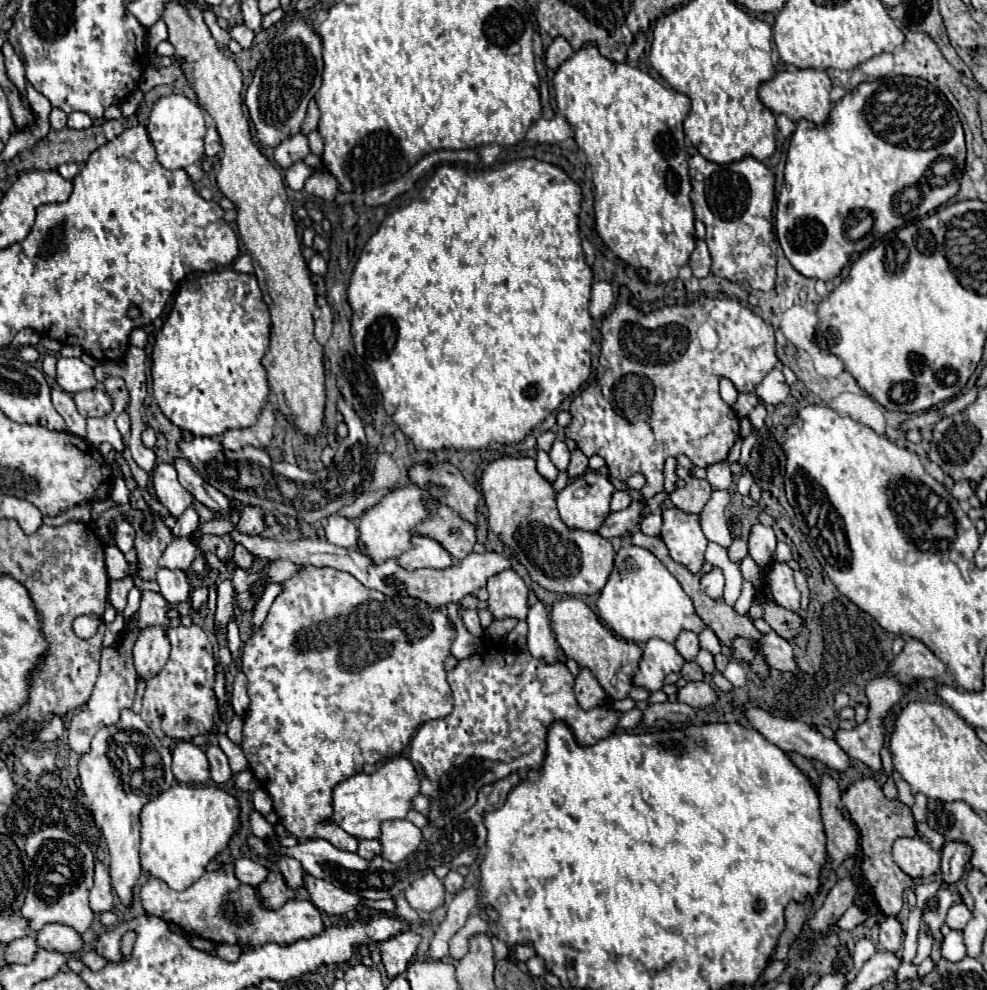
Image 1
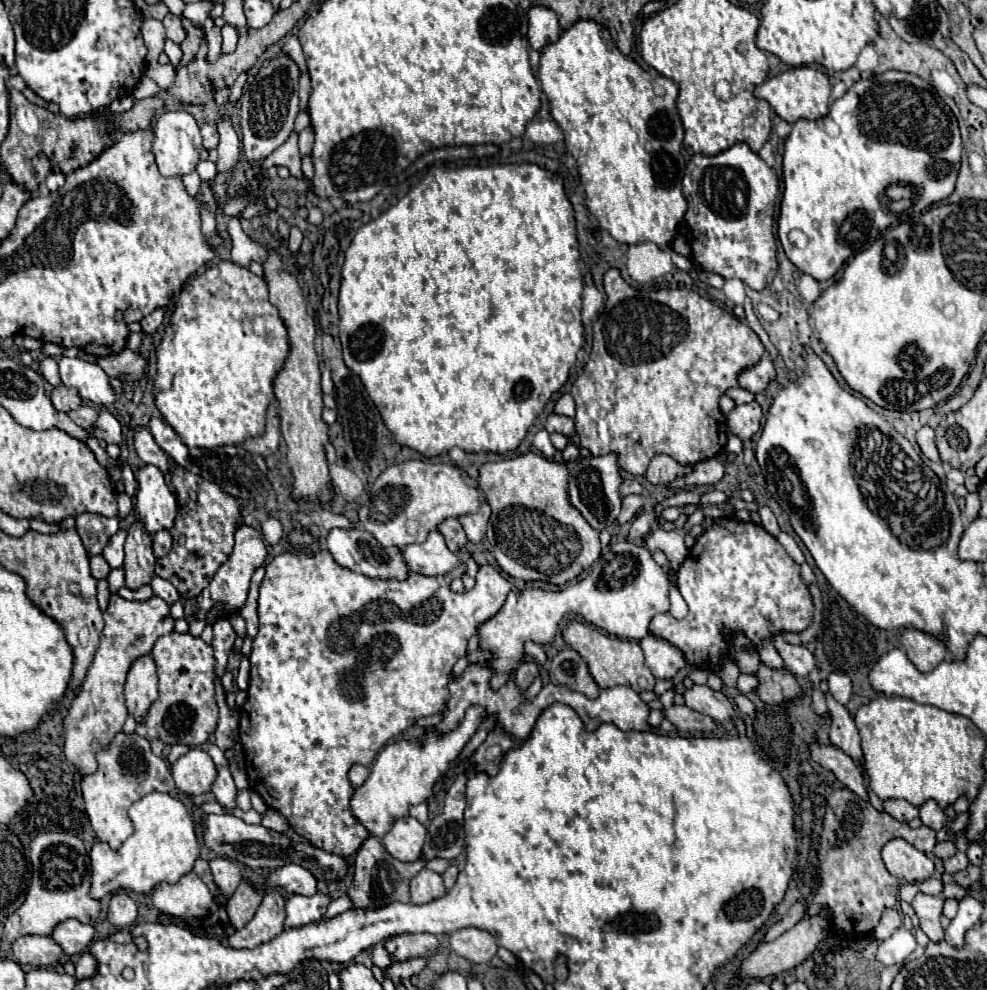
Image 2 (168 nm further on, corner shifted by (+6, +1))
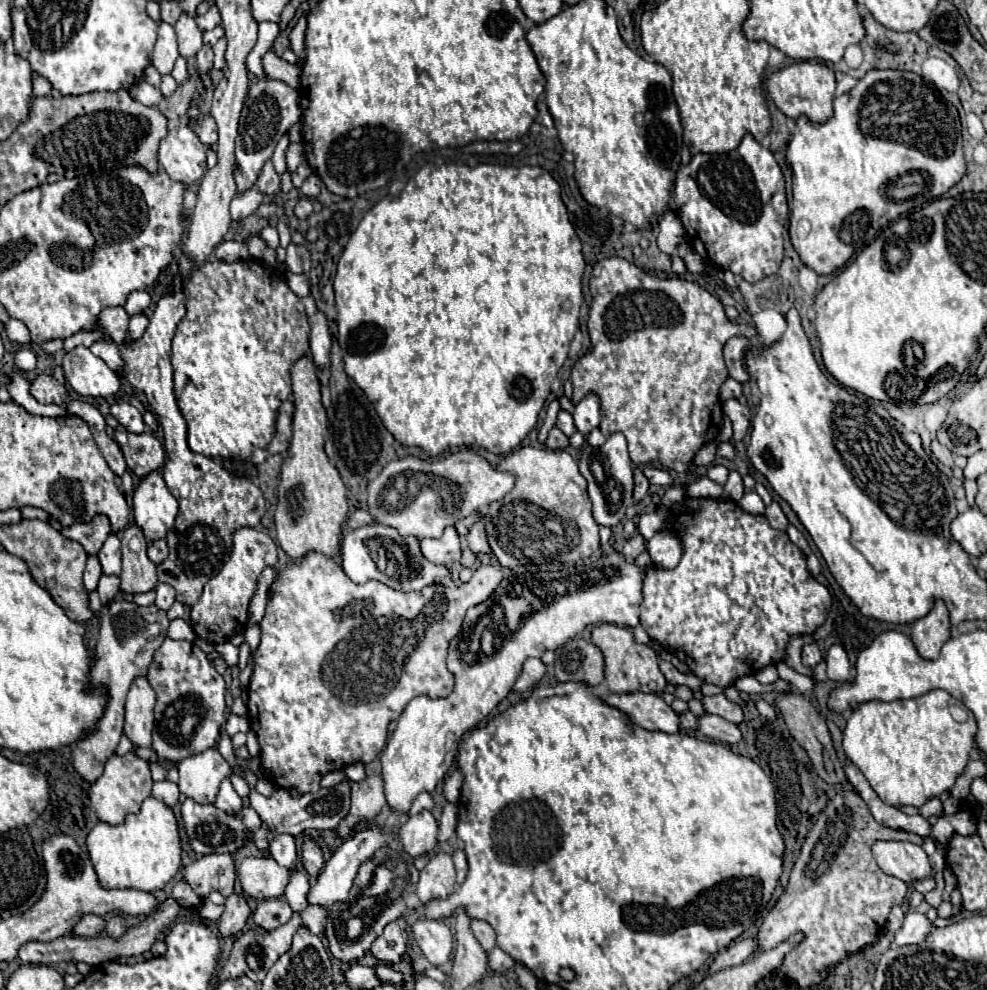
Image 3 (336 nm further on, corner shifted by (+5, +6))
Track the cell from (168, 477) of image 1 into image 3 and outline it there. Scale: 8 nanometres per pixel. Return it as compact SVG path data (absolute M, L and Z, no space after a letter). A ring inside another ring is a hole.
M152 471L150 475L146 475L140 481L140 485L134 491L134 503L132 505L134 505L134 521L144 531L144 537L148 541L164 537L166 531L174 525L174 519L176 519L176 513L178 513L178 503L168 493L166 483L164 483L164 479L162 479L162 475L158 471Z

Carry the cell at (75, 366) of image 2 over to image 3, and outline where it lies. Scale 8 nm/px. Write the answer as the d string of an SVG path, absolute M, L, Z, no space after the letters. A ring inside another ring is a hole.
M88 347L66 353L62 367L68 385L82 397L112 397L120 389L120 375L92 355Z

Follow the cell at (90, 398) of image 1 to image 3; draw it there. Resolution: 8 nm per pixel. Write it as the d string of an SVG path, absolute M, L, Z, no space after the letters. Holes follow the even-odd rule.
M38 375L32 381L32 395L40 401L40 403L56 403L56 405L64 405L68 399L68 391L66 385L58 383L54 377L50 375Z

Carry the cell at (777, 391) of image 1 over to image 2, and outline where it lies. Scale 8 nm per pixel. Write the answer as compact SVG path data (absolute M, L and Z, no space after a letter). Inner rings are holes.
M763 352L761 360L749 368L745 368L741 374L739 374L739 386L757 394L759 390L763 390L771 380L775 378L775 368L773 368L773 362L769 358L769 352Z

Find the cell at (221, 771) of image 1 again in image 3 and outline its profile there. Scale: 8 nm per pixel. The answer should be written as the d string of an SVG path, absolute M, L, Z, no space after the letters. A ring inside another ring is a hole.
M224 779L220 783L220 791L218 791L218 797L216 797L216 803L214 803L218 809L226 811L226 813L238 813L240 807L242 807L242 799L238 797L238 793L234 791L232 783L228 779Z

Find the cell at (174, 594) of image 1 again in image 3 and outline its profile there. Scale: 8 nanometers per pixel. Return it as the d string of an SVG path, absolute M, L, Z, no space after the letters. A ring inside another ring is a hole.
M158 583L158 587L156 587L156 607L168 611L170 605L174 603L174 597L176 597L174 587L170 587L168 583Z

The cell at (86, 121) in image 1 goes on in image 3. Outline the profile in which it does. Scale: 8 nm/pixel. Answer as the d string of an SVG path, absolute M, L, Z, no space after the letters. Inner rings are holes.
M144 80L139 81L130 89L130 95L132 95L132 99L136 99L144 105L150 105L150 107L158 105L158 101L163 97L160 90L150 87L150 84Z

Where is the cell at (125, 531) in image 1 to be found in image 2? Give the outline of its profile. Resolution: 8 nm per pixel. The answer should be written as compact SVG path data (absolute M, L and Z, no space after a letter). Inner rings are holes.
M119 530L115 536L111 536L109 544L103 548L103 558L107 560L107 564L115 570L123 566L123 542L125 542L127 532Z

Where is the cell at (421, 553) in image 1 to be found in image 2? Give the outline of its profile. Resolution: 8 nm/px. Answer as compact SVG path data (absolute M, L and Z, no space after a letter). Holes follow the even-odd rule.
M431 532L429 540L423 544L409 544L403 550L403 556L409 570L423 576L443 576L459 564L457 554L447 548L445 538L439 532Z

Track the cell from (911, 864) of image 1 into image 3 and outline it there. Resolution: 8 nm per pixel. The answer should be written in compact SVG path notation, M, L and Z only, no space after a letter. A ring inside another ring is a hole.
M876 841L872 845L872 853L886 875L894 875L904 883L920 881L932 875L928 855L920 845L910 841Z

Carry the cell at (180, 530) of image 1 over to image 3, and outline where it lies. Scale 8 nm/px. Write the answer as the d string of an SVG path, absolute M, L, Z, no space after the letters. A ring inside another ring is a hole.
M156 539L154 543L148 545L148 557L150 557L156 565L162 563L162 561L166 559L166 555L168 555L168 545L166 545L164 539Z

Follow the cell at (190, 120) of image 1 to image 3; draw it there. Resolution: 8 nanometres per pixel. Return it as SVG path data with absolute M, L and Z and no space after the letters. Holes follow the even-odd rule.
M180 125L160 141L158 161L174 181L192 185L206 171L206 147L190 125Z

